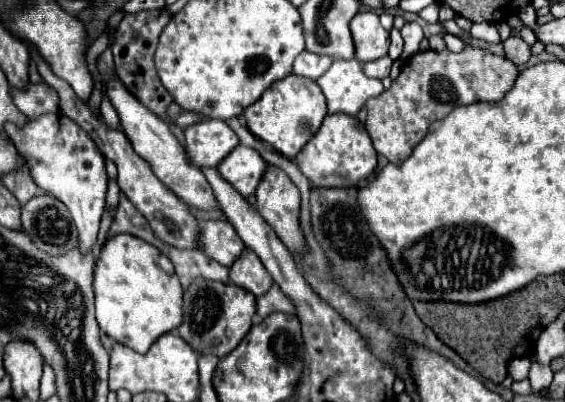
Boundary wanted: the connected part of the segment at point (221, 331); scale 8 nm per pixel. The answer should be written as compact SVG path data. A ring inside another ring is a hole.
M195 278L183 294L183 324L177 328L177 334L197 354L213 354L223 358L249 332L255 312L255 296L251 296L251 292L247 292L245 288L207 278Z

